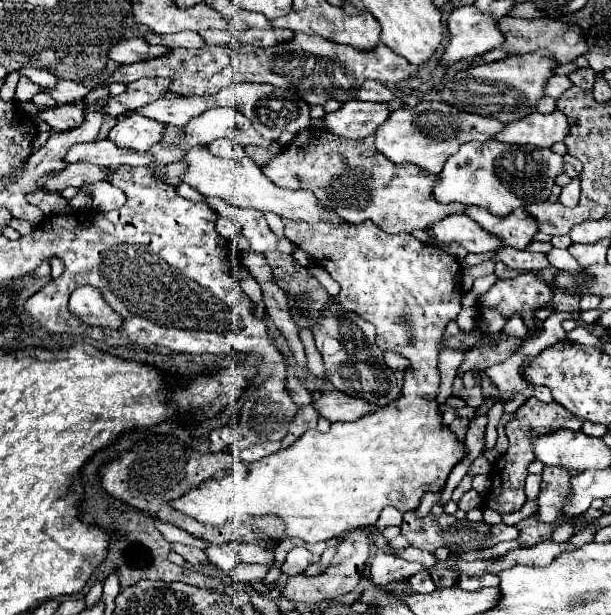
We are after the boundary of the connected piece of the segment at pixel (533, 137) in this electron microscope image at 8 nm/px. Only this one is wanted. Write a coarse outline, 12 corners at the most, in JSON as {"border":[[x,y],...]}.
{"border":[[532,112],[496,138],[550,148],[568,134],[562,112]]}

